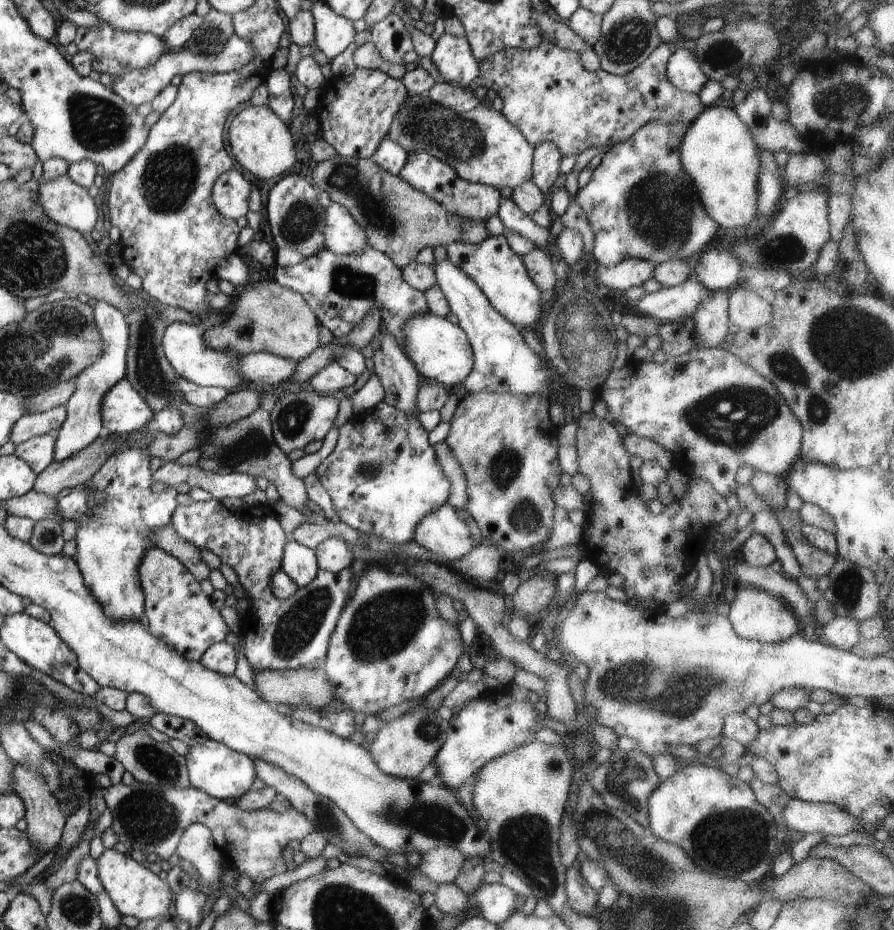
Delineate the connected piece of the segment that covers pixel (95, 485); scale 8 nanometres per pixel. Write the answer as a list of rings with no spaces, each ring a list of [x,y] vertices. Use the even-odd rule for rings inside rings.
[[[128,446],[110,454],[98,472],[82,486],[104,492],[106,500],[90,508],[92,514],[79,521],[73,560],[78,562],[88,589],[111,616],[142,621],[146,610],[141,576],[144,556],[156,548],[152,532],[168,526],[178,506],[176,498],[164,498],[164,494],[152,492],[150,454],[144,446]]]

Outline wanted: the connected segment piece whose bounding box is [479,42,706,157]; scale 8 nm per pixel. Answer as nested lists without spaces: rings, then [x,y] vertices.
[[[543,42],[538,46],[538,48],[530,48],[530,50],[516,50],[516,48],[506,48],[504,50],[500,50],[495,54],[492,54],[489,58],[480,61],[480,75],[479,77],[484,79],[484,87],[490,90],[494,90],[498,97],[500,97],[504,102],[504,108],[502,108],[501,114],[505,116],[505,118],[516,126],[524,134],[524,138],[532,144],[532,146],[540,146],[548,140],[548,142],[552,142],[556,144],[558,150],[560,150],[560,154],[562,157],[564,156],[576,156],[582,154],[588,148],[608,148],[608,146],[614,147],[616,144],[620,142],[625,142],[628,140],[634,132],[638,131],[638,128],[642,128],[644,124],[648,124],[648,122],[652,122],[652,120],[662,120],[663,122],[686,122],[686,124],[690,125],[694,123],[695,119],[706,109],[706,106],[702,104],[702,100],[697,95],[689,95],[684,91],[680,91],[676,89],[666,77],[666,70],[668,68],[668,62],[670,60],[670,56],[674,54],[674,50],[671,45],[662,42],[646,60],[644,60],[637,68],[634,68],[631,72],[628,72],[626,75],[612,75],[606,73],[603,69],[596,71],[588,71],[584,69],[582,62],[580,61],[580,54],[576,52],[571,52],[570,50],[560,48],[560,46],[556,46],[556,44],[552,44],[552,42]]]

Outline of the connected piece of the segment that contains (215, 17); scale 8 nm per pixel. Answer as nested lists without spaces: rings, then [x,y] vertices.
[[[211,9],[204,18],[204,25],[194,30],[192,37],[187,40],[185,49],[196,54],[218,54],[224,50],[226,42],[235,35],[233,30],[233,16]]]

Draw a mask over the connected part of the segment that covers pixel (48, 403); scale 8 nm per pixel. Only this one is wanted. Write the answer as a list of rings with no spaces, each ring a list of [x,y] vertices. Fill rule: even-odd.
[[[64,380],[62,384],[56,387],[46,389],[44,392],[24,397],[24,406],[30,413],[44,413],[60,405],[66,405],[66,402],[72,398],[76,390],[76,380]]]

